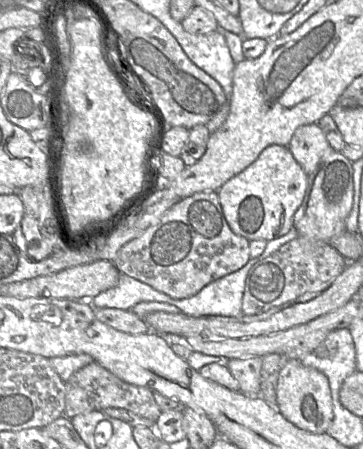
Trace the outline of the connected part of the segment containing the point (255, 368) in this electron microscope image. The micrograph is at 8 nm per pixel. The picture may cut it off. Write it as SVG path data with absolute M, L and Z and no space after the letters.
M262 357L230 359L226 366L240 385L240 392L260 396L263 382Z

